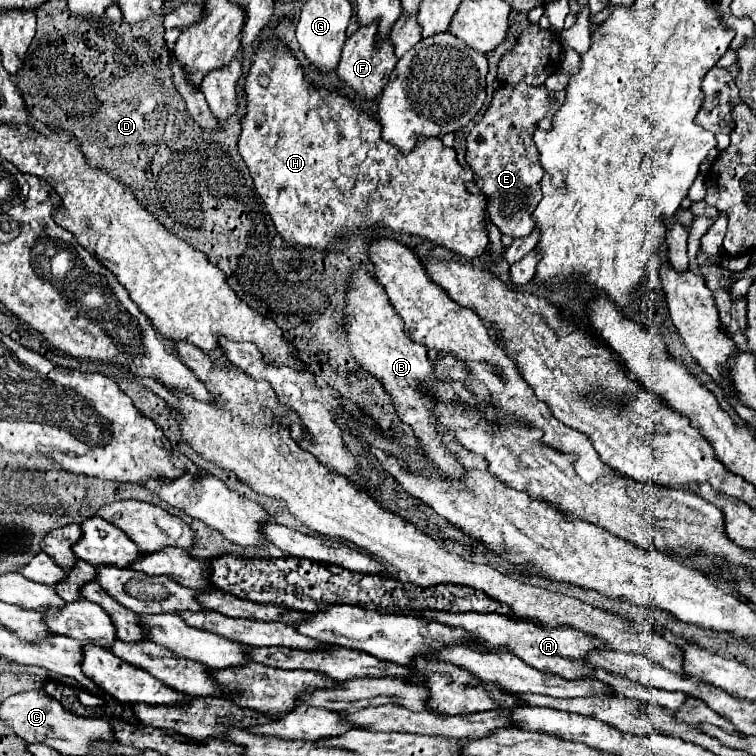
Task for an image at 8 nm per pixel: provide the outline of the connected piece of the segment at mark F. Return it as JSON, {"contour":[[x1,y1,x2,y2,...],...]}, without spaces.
{"contour":[[370,24,366,28,358,28,358,32,354,32,346,40,344,52,342,52,342,60,340,60,338,72,336,72,338,78,344,84,348,84,358,96,362,96,366,100,374,100,374,98,380,98,382,96,382,90,388,84,390,72,394,70,394,66,398,62,390,40,380,42,380,48,378,50,374,50,374,44,376,44,376,28,374,28,374,24]]}

